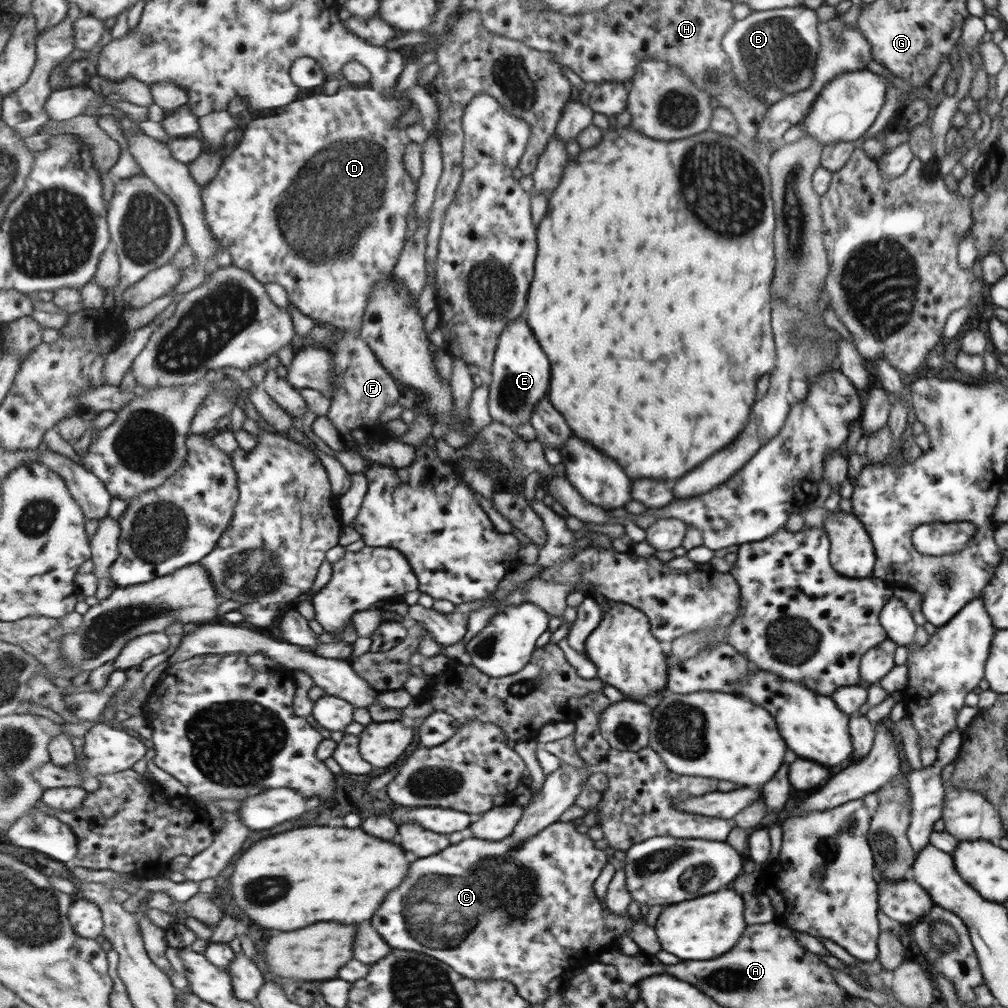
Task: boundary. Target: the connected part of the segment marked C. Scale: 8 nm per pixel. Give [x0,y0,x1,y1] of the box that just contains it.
[371,821,661,1005]

